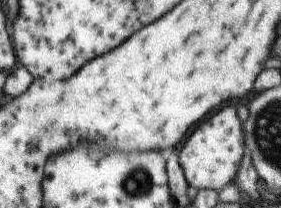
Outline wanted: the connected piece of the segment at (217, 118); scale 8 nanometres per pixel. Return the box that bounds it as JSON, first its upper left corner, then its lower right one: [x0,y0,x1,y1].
[180,107,247,192]

